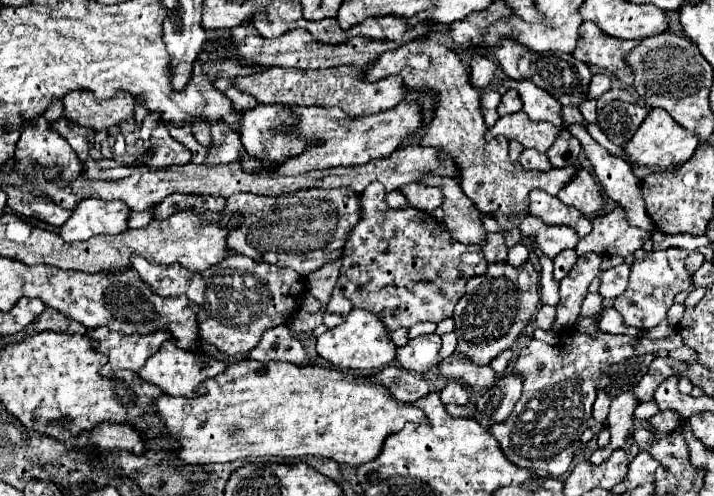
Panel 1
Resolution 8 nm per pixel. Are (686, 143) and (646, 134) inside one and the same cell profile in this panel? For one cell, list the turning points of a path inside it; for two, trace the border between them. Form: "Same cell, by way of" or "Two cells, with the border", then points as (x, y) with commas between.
Same cell, by way of (651, 149)

